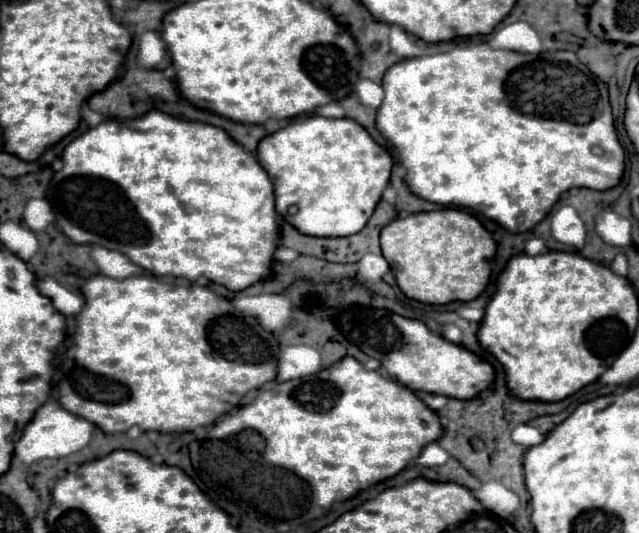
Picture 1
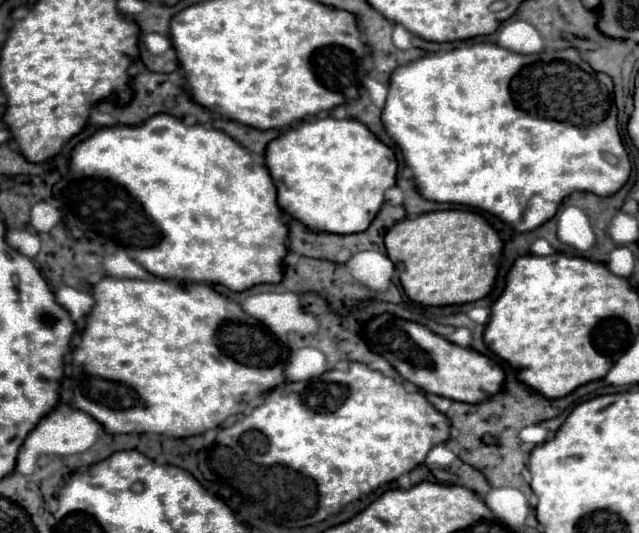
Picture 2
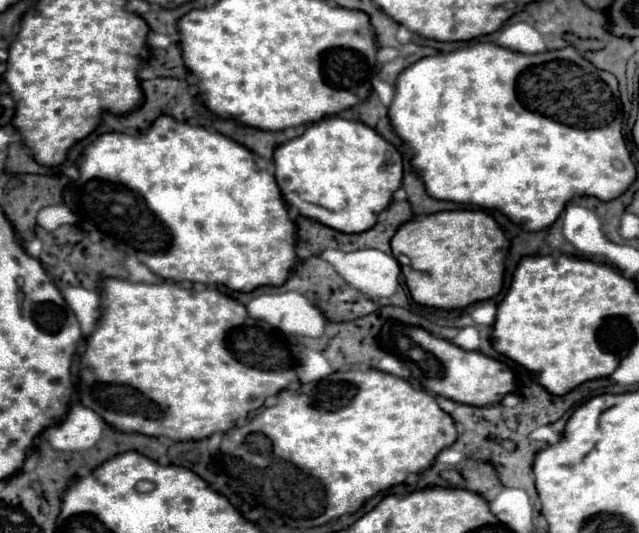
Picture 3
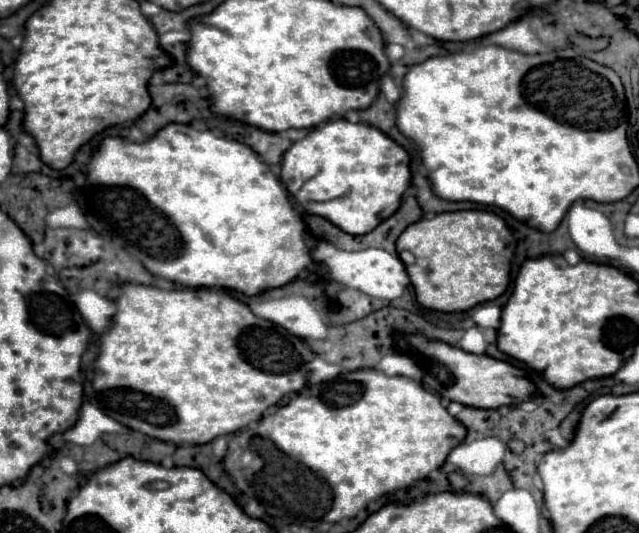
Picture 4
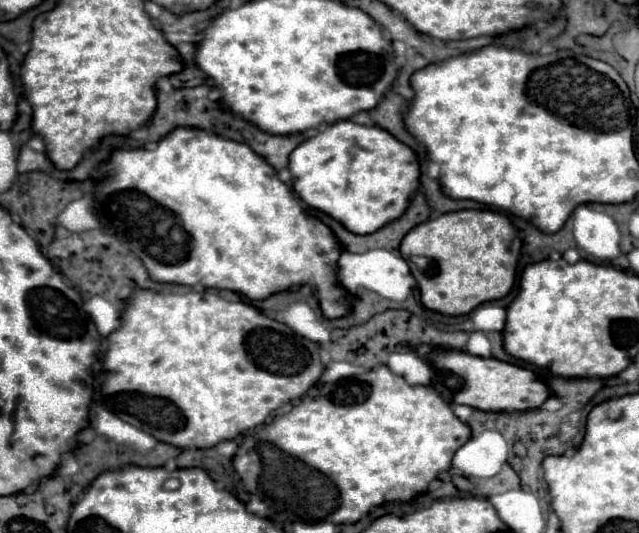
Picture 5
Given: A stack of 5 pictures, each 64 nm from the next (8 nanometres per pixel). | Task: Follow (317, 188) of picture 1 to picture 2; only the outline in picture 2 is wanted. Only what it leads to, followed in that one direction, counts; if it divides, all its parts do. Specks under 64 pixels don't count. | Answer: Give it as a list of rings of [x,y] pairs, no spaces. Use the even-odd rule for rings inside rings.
[[[352,118],[302,120],[268,142],[264,158],[278,188],[278,206],[316,232],[364,232],[384,204],[384,192],[396,184],[398,162],[394,152]]]

